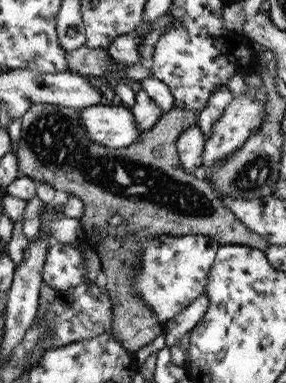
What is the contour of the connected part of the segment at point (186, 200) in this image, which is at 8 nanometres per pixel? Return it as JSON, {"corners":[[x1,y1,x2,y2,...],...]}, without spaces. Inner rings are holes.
{"corners":[[32,104,21,115,20,135,17,142,17,170,36,182,45,182,54,190,62,190,79,198,84,206,80,226,86,230,99,230,101,238,93,245,100,260,102,284,111,298,111,327,109,333,130,354,147,345,161,334,164,325,153,316,151,308,139,302,133,292,135,257,147,238,155,235,196,236,203,235,219,245,239,244,264,251,268,247,265,237,249,230,240,219,229,212,206,182,187,182,187,174,179,161,175,139,183,129,197,124,198,112,187,107,173,107,165,111,149,130,143,131,137,141,121,148,107,148,89,140,87,132,79,124,79,109,55,104]]}

